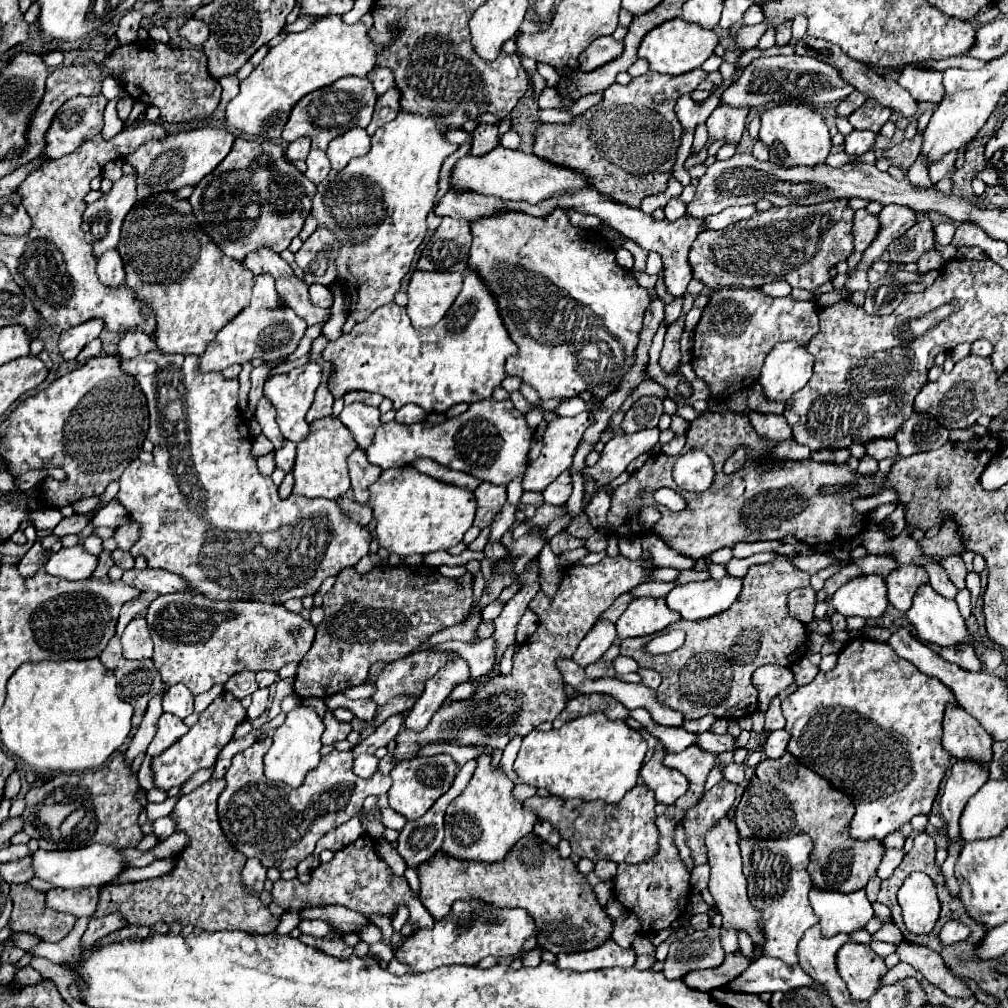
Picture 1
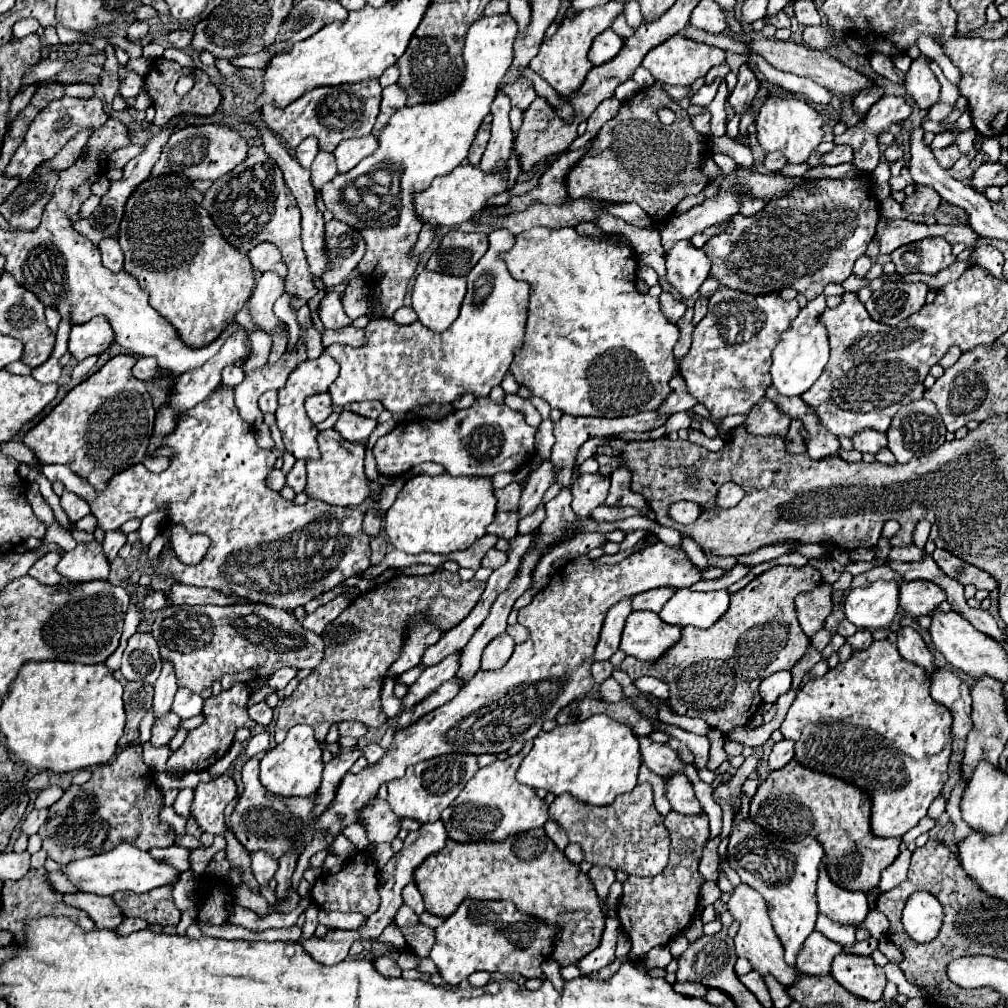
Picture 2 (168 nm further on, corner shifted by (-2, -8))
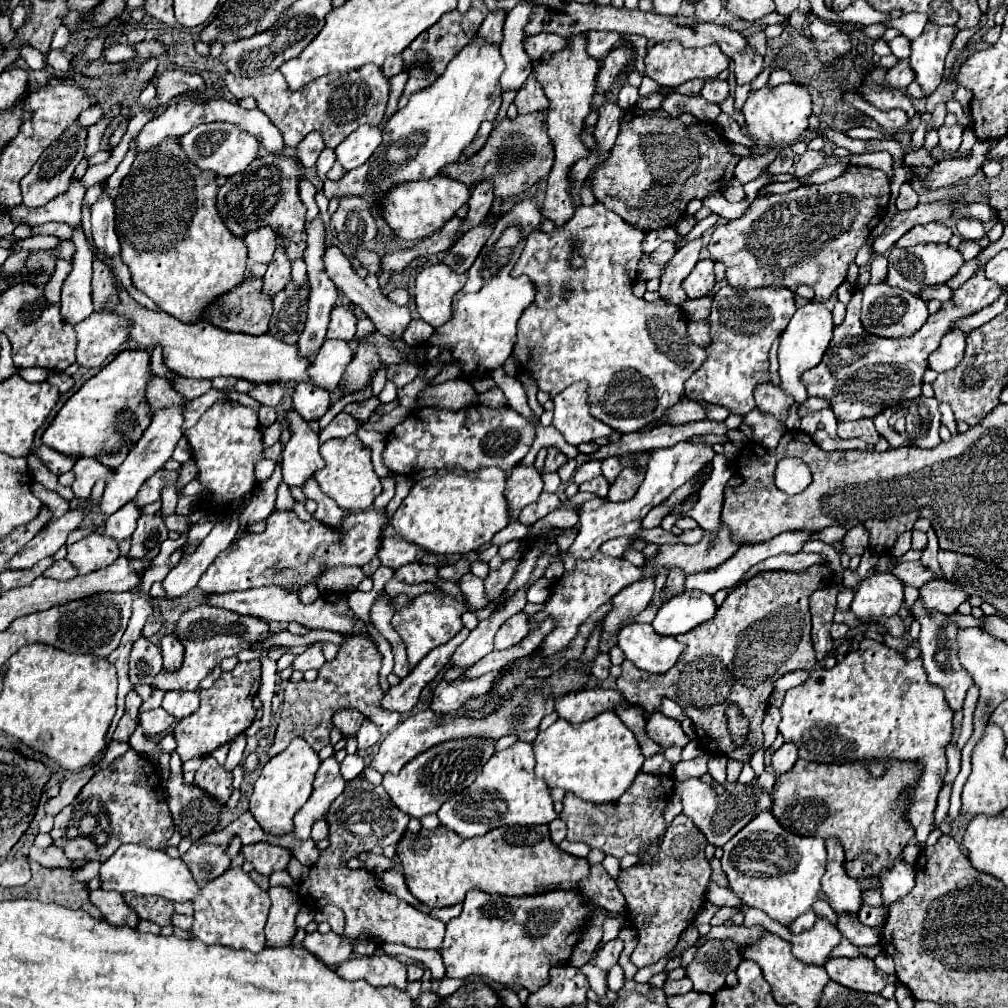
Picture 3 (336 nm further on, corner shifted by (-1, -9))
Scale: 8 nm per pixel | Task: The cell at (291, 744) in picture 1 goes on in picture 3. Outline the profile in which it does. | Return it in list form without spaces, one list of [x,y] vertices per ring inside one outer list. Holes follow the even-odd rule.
[[[294,738],[284,752],[266,762],[260,778],[254,782],[254,792],[250,796],[250,814],[266,834],[284,836],[292,832],[292,818],[312,794],[312,780],[318,766],[318,754],[302,738]]]

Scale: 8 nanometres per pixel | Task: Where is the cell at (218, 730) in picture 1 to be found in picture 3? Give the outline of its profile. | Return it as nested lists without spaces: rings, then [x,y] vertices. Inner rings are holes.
[[[250,660],[250,662],[238,662],[232,672],[222,672],[220,678],[208,690],[200,690],[198,710],[174,726],[176,752],[182,758],[182,762],[196,756],[200,758],[208,756],[214,748],[242,734],[256,718],[252,700],[258,694],[258,688],[260,688],[260,662]]]

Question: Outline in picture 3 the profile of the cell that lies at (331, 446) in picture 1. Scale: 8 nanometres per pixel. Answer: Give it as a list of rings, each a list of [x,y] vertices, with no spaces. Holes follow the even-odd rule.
[[[348,436],[348,438],[334,438],[328,440],[320,446],[320,454],[326,462],[326,466],[316,472],[316,482],[320,484],[322,492],[326,496],[330,496],[340,508],[348,510],[348,512],[360,512],[372,506],[374,498],[382,492],[382,484],[380,478],[376,476],[374,468],[372,468],[372,460],[370,460],[370,448],[364,446],[358,436]]]

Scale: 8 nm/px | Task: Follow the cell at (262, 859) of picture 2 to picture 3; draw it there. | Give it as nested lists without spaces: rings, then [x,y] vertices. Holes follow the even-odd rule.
[[[258,842],[258,844],[248,844],[242,848],[244,856],[248,862],[254,864],[254,870],[270,876],[276,870],[286,870],[290,858],[292,858],[292,850],[282,848],[282,846],[272,846],[266,842]]]

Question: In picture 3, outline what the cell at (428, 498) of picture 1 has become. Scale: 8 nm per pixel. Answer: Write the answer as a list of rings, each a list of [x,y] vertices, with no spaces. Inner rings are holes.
[[[442,468],[434,476],[414,484],[410,494],[404,498],[404,504],[394,512],[390,524],[402,538],[434,554],[468,554],[470,550],[484,548],[498,530],[508,526],[510,512],[504,498],[504,486],[506,472],[500,468],[484,468],[476,472],[468,472],[462,468]]]

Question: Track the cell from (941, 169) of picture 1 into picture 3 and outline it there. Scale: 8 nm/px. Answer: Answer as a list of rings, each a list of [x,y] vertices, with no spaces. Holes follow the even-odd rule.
[[[956,122],[954,126],[943,125],[937,131],[940,148],[946,150],[946,152],[956,152],[958,146],[960,146],[960,142],[962,142],[962,132],[964,132],[962,124]]]

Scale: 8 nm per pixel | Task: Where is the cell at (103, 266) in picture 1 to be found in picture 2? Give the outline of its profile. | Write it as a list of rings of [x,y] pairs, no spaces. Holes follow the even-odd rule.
[[[103,239],[99,245],[99,251],[103,257],[103,265],[109,271],[119,273],[123,269],[123,251],[121,251],[117,239]]]

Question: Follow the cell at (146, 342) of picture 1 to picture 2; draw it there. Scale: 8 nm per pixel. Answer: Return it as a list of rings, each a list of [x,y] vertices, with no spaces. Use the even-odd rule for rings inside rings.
[[[139,357],[137,363],[133,365],[133,375],[141,381],[149,381],[149,379],[155,379],[159,375],[159,365],[155,363],[155,359],[149,359],[149,357]]]

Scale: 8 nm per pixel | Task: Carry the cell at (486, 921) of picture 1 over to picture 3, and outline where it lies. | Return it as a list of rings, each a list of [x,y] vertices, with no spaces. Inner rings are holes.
[[[602,864],[590,866],[590,876],[578,884],[576,890],[552,890],[544,894],[532,896],[502,896],[502,894],[486,894],[478,888],[470,890],[464,900],[464,910],[458,918],[452,918],[446,924],[446,938],[440,946],[440,954],[446,966],[448,978],[470,978],[470,976],[484,976],[492,982],[502,986],[518,984],[528,988],[530,992],[540,990],[550,980],[550,968],[556,964],[568,964],[576,944],[580,942],[582,932],[586,930],[586,922],[590,920],[592,912],[598,910],[622,910],[624,896],[618,890],[616,882],[608,876]]]

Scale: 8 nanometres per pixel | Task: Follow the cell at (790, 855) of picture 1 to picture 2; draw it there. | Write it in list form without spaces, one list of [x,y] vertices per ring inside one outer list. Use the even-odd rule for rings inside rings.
[[[749,819],[739,823],[731,833],[729,841],[731,867],[737,871],[743,883],[759,891],[767,901],[773,929],[785,949],[785,961],[789,961],[791,967],[795,967],[797,953],[803,941],[815,929],[819,913],[815,899],[815,883],[821,859],[823,859],[823,847],[813,837],[805,837],[801,841],[785,841],[779,839],[777,835],[767,833]]]

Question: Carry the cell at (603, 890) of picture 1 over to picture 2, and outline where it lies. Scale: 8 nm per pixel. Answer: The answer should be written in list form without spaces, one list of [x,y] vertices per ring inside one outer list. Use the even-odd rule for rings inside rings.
[[[607,917],[605,923],[605,931],[603,931],[603,939],[599,943],[597,949],[593,949],[589,955],[585,955],[577,967],[581,969],[581,975],[589,975],[595,973],[603,967],[607,967],[609,963],[613,963],[615,959],[615,945],[617,945],[617,935],[621,931],[621,923],[617,917]]]

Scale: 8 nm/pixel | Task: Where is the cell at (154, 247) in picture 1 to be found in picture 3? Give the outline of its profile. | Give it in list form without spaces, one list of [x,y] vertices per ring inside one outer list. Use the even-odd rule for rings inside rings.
[[[172,138],[172,140],[164,140],[164,144],[160,144],[160,148],[152,148],[152,152],[146,152],[144,156],[136,156],[132,168],[130,168],[130,174],[122,180],[120,188],[118,188],[118,196],[116,196],[116,234],[120,238],[120,258],[122,262],[130,268],[130,274],[132,274],[132,282],[138,290],[142,290],[150,300],[154,300],[166,314],[182,320],[182,322],[196,322],[198,316],[202,314],[202,310],[212,302],[216,300],[220,294],[232,290],[234,286],[238,286],[246,274],[246,244],[242,240],[236,240],[236,236],[232,236],[232,232],[228,232],[226,224],[220,220],[220,214],[218,214],[218,208],[216,208],[216,190],[220,190],[220,186],[216,184],[216,174],[214,172],[204,172],[200,168],[196,168],[186,156],[184,156],[184,150],[180,148],[180,142],[178,138]]]

